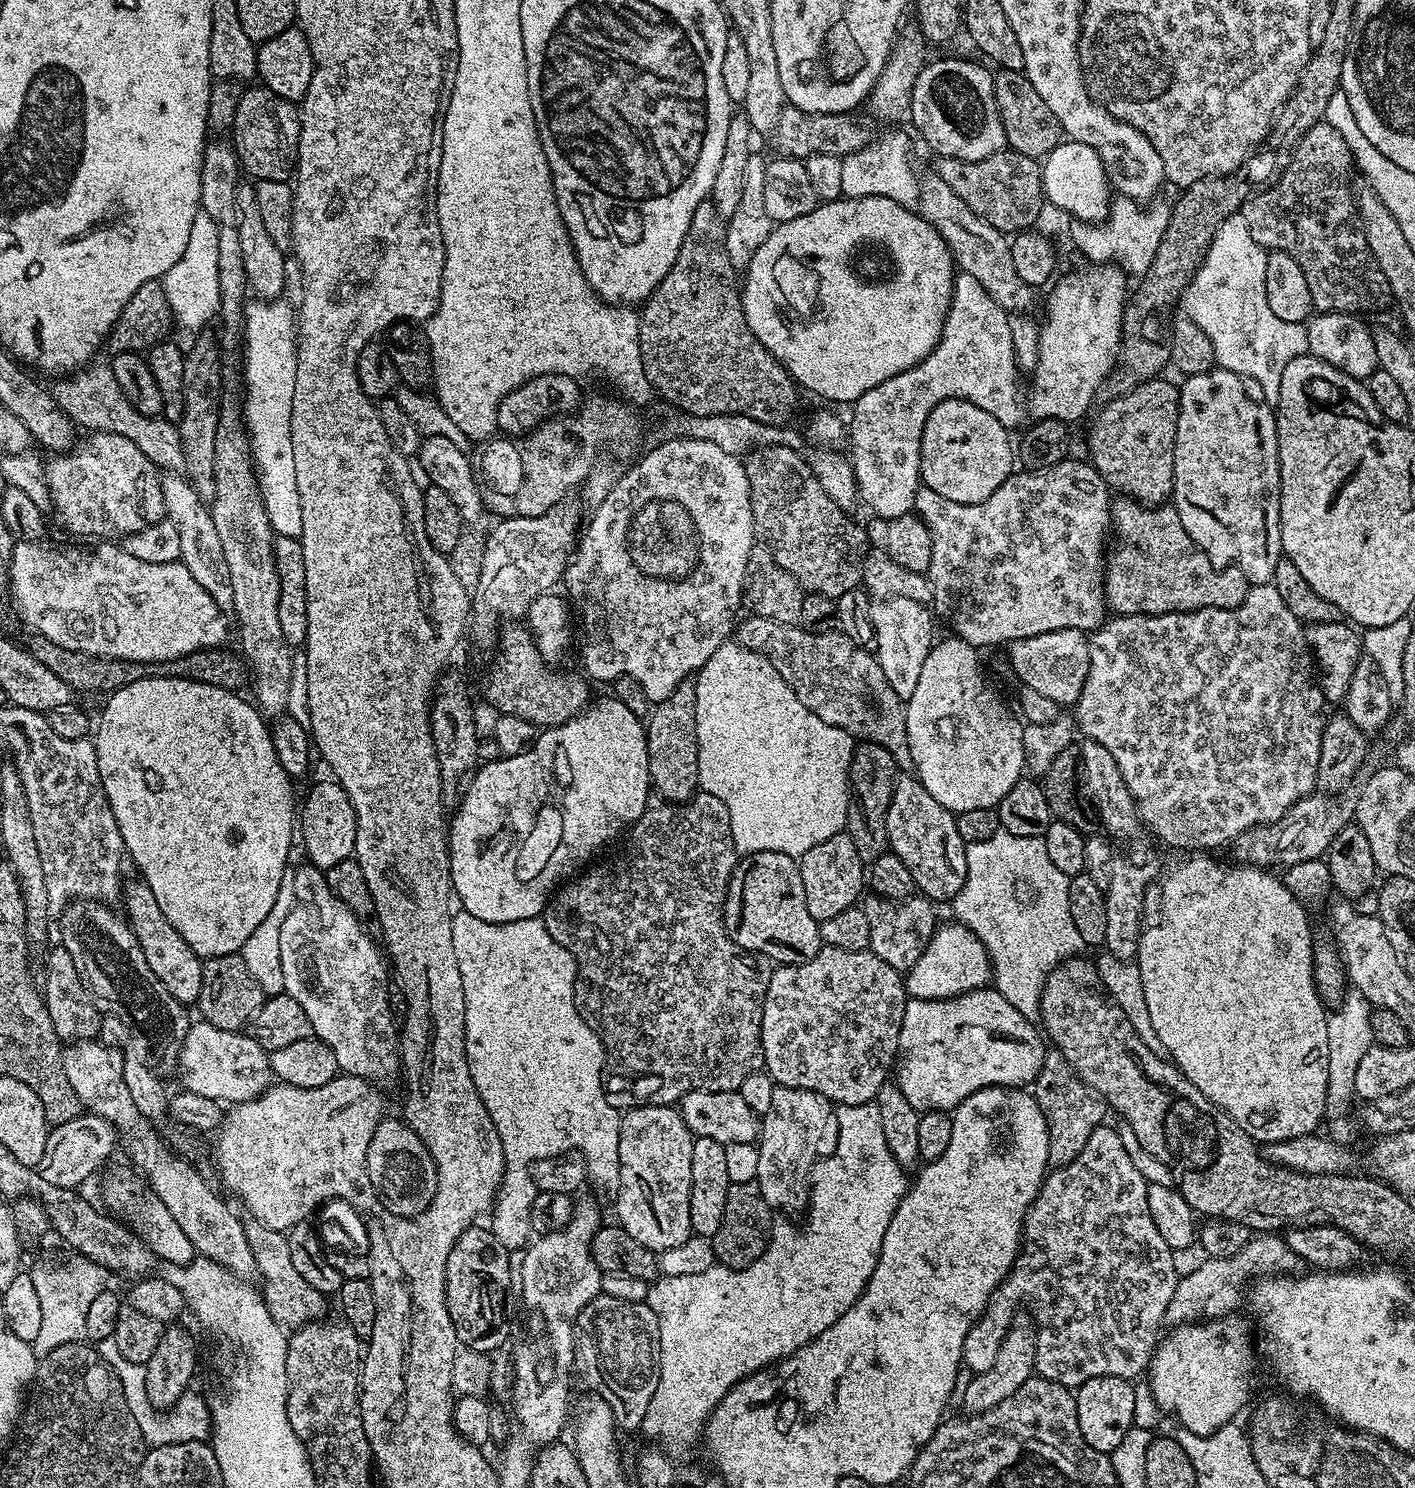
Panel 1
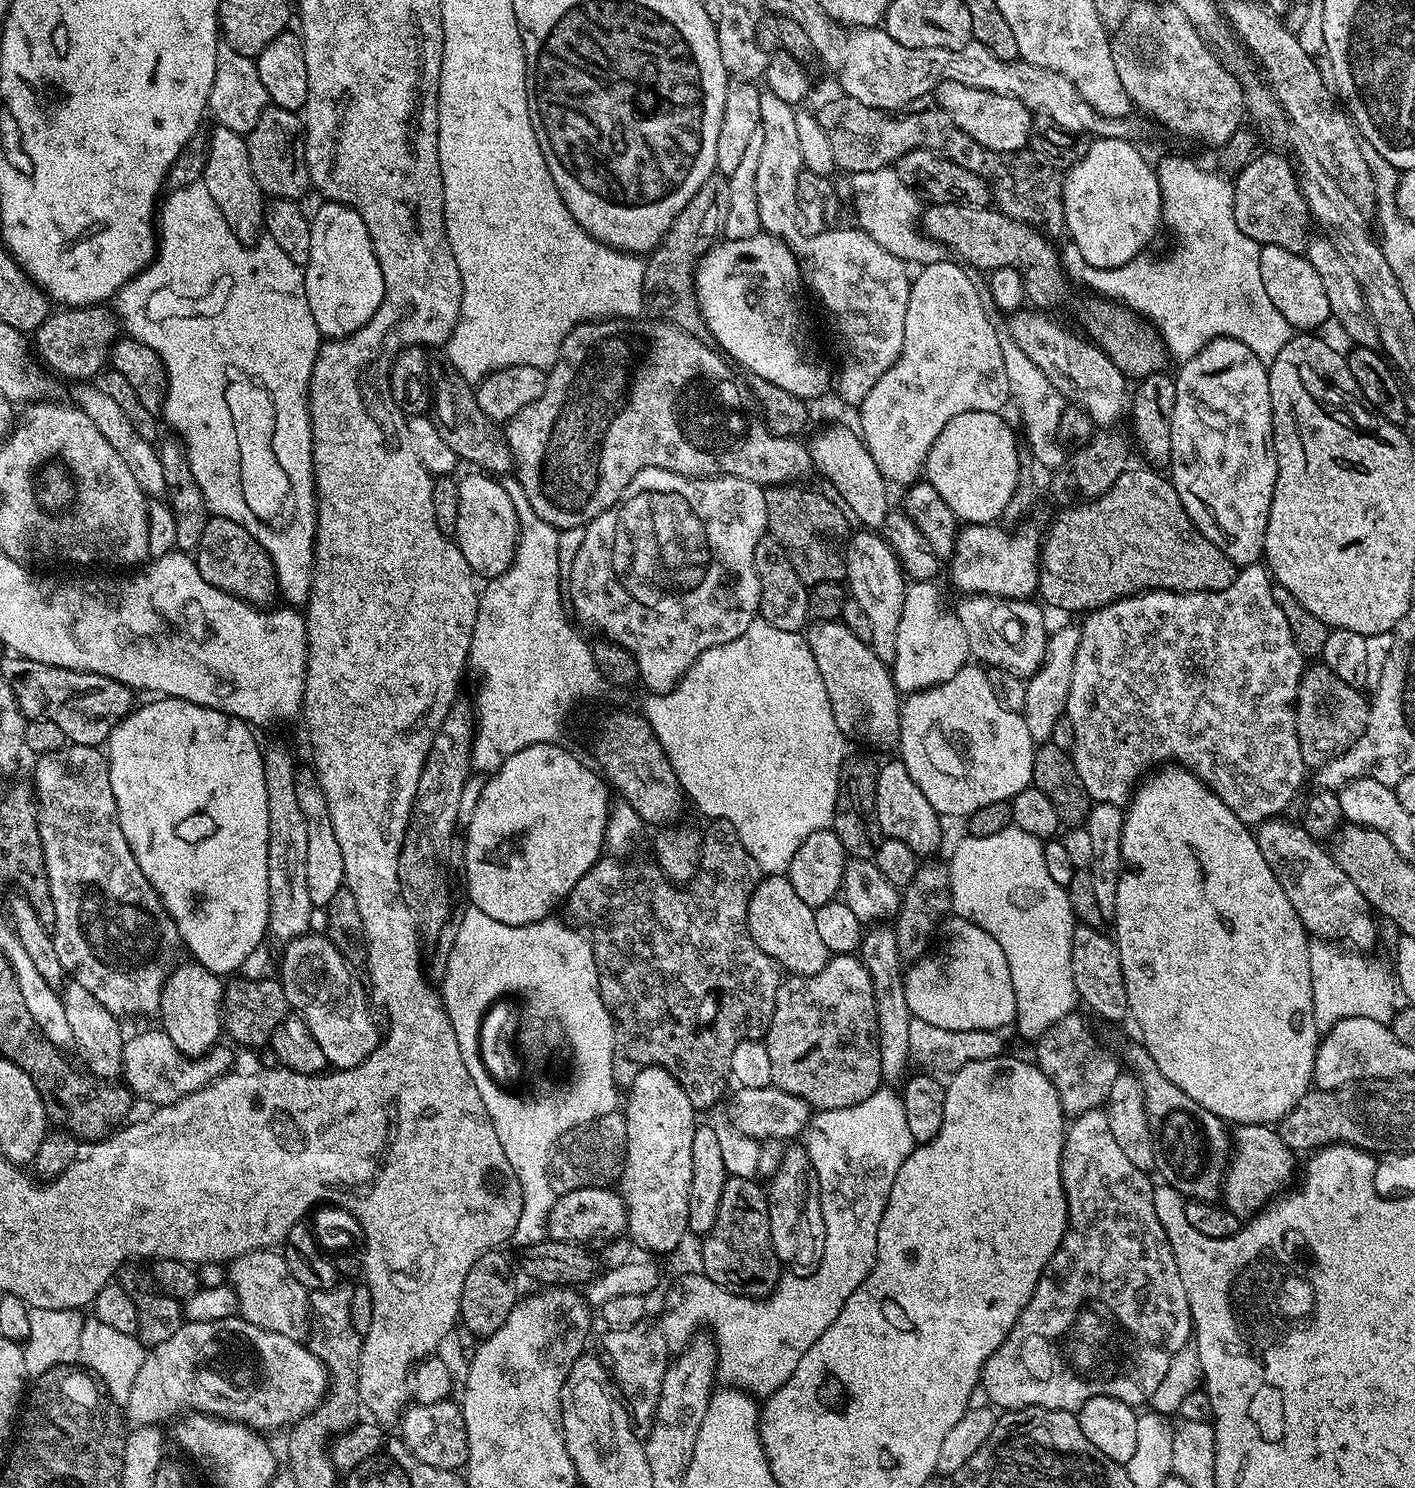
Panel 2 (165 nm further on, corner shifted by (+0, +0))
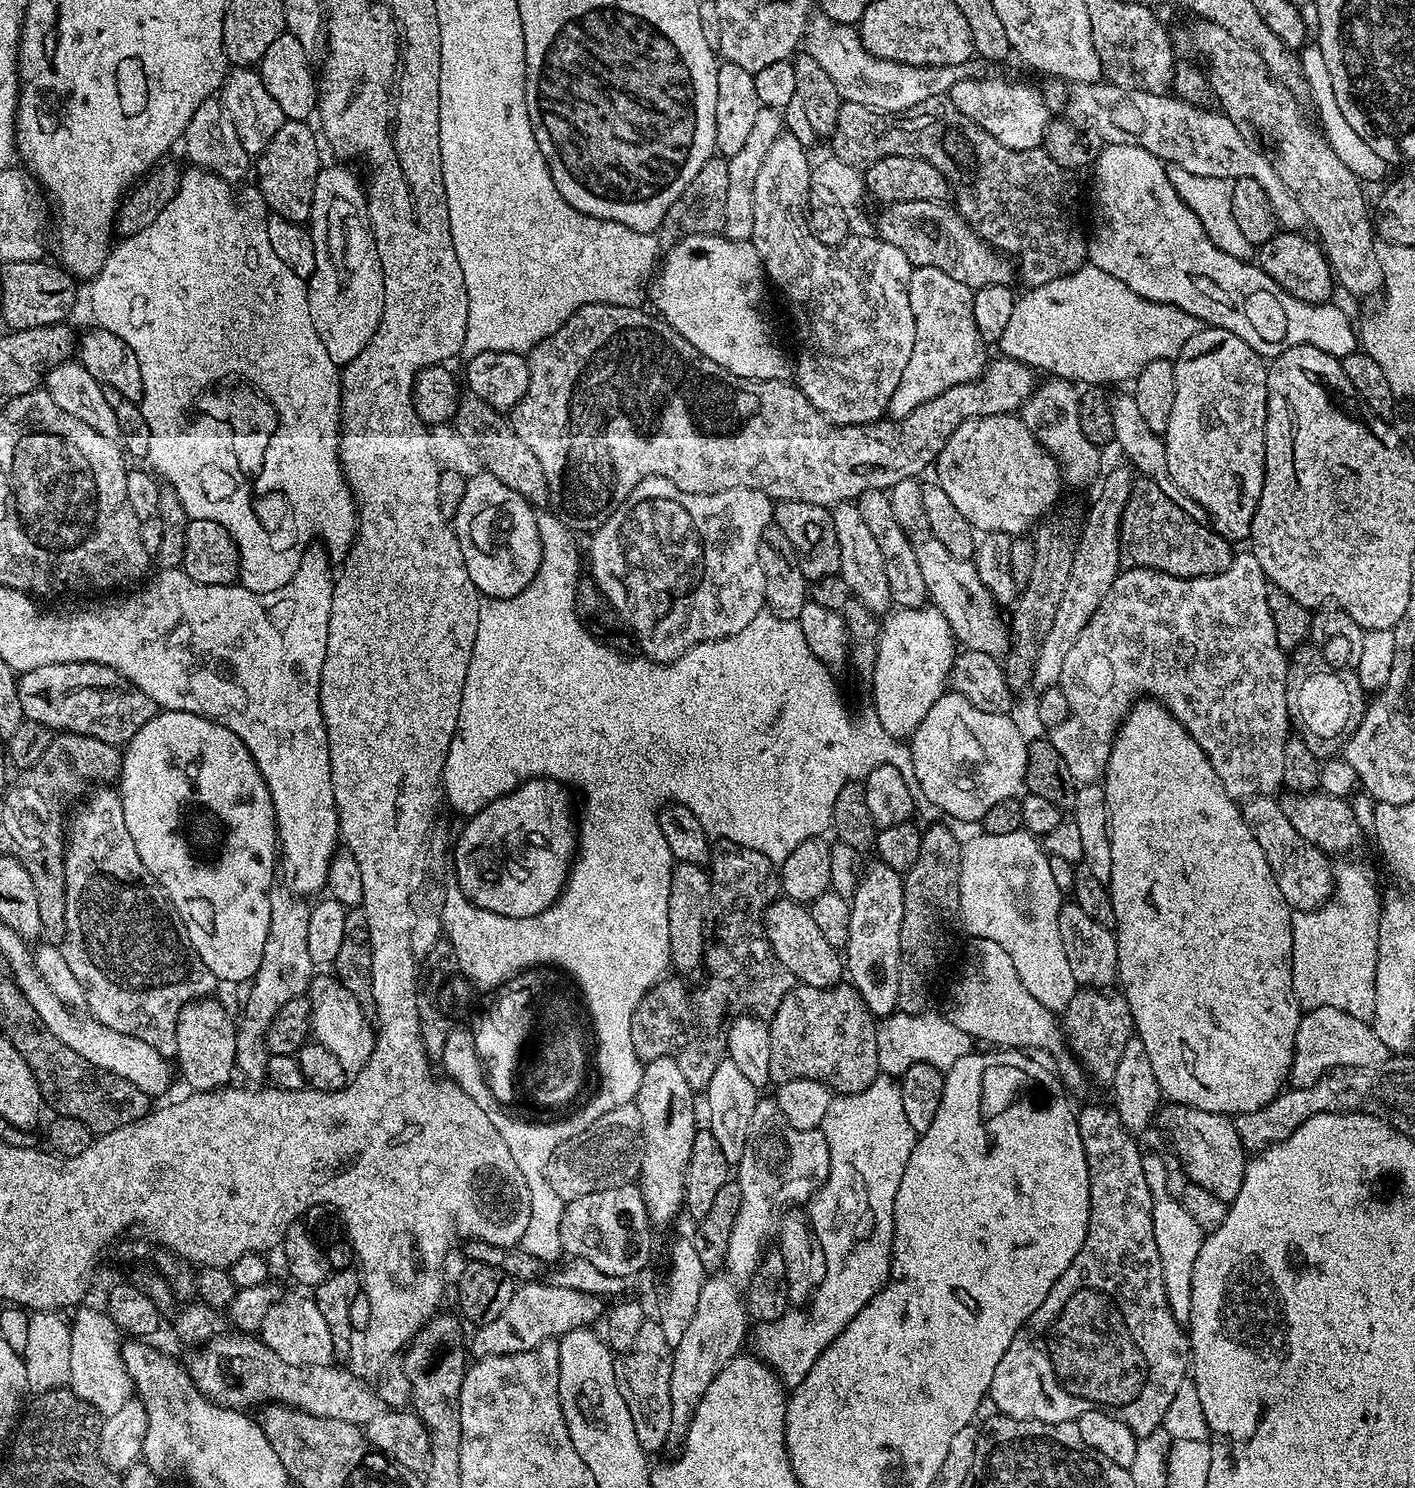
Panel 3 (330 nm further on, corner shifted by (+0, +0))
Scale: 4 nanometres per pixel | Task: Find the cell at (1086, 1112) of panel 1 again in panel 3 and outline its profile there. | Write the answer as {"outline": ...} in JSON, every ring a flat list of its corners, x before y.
{"outline":[[1081,987,1070,998,1062,1013,1062,1031,1073,1056,1080,1061,1087,1079,1096,1084,1111,1085,1114,1070,1118,1070,1118,1058,1128,1039,1134,1035,1130,1006,1126,998,1116,990]]}

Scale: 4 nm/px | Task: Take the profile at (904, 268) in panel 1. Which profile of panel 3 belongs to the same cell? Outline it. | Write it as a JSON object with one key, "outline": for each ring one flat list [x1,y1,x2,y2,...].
{"outline":[[723,234,687,236,676,241,663,253,662,263,650,280,651,307,660,319,682,334,690,346,706,354,706,358,718,362,718,366,730,370,730,374,738,374,747,380,788,380,790,360,784,357,783,350,776,345,776,332,772,329,772,316,768,313,764,284,764,267,751,240,729,240]]}

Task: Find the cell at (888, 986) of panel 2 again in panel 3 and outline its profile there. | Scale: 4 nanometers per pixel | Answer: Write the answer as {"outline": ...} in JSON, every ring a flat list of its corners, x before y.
{"outline":[[873,862,872,865,867,865,866,871,860,877,860,885,856,887,856,893,851,898,850,910,850,938,846,949,846,976,852,987,858,990,858,994,866,1002,866,1006,872,1011,876,1018,890,1017,898,1009,898,982,900,981,900,931,902,930,902,910,904,909,904,878,901,873,890,870,890,866]]}

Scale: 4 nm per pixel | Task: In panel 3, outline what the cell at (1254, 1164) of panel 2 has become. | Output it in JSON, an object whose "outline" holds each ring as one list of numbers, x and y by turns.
{"outline":[[1168,1102,1157,1111,1155,1123,1158,1128,1160,1124,1166,1135,1172,1136,1172,1148,1188,1175,1187,1179,1191,1183,1201,1184,1206,1190,1210,1190,1210,1194,1222,1198,1224,1204,1231,1204,1232,1199,1242,1190,1244,1171,1250,1163,1236,1129,1235,1119,1223,1112,1207,1112,1188,1108,1185,1104]]}

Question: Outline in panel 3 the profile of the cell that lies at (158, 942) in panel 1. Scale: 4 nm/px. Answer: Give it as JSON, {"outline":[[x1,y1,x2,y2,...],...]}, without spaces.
{"outline":[[201,998,187,1004,176,1019,175,1063,178,1072,184,1075,189,1089,197,1092,214,1092,229,1083,236,1068,237,1021,216,1001,216,998]]}

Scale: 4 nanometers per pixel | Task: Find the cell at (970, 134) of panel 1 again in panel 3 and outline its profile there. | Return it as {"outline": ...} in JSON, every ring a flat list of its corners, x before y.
{"outline":[[963,80,954,85,948,92,948,99,970,118,970,122,978,122,986,134,994,134,1002,146,1010,146,1014,150,1030,150,1039,148,1044,142,1044,131,1050,119,1048,104,1044,96,1036,88,1028,84,1011,84,1008,80]]}

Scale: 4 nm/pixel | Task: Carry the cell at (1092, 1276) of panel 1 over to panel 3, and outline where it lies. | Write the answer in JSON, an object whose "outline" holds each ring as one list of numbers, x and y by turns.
{"outline":[[1088,1104,1084,1109,1079,1109,1076,1121,1078,1122,1078,1134,1082,1134,1082,1150,1086,1150,1086,1166,1088,1167,1088,1177,1090,1178,1090,1222,1088,1223,1088,1233,1082,1242,1082,1250,1078,1250,1078,1254,1074,1258,1074,1262,1070,1262,1070,1266,1058,1278,1058,1282,1054,1282,1054,1286,1050,1290,1050,1294,1046,1294,1046,1302,1042,1302,1042,1306,1038,1306,1038,1310,1034,1310,1034,1314,1030,1314,1028,1321,1018,1330,1018,1334,1014,1334,1014,1342,1010,1342,1010,1346,1006,1346,1006,1354,1002,1354,1002,1362,998,1362,998,1366,994,1370,994,1378,990,1394,997,1403,997,1410,1002,1415,1009,1415,1010,1418,1035,1417,1047,1424,1057,1424,1058,1422,1066,1422,1067,1420,1075,1421,1078,1415,1078,1407,1076,1408,1076,1400,1085,1400,1083,1403,1090,1408,1100,1408,1103,1412,1111,1412,1125,1420,1130,1426,1130,1430,1139,1438,1150,1434,1155,1428,1161,1427,1164,1423,1164,1415,1170,1407,1170,1402,1174,1399,1174,1394,1178,1391,1184,1379,1190,1372,1190,1336,1187,1331,1172,1317,1172,1311,1168,1305,1166,1298,1166,1286,1162,1278,1162,1258,1158,1258,1158,1242,1154,1242,1154,1222,1152,1221,1152,1195,1150,1194,1150,1186,1146,1186,1146,1174,1142,1174,1142,1148,1135,1144,1133,1133,1127,1132,1122,1126,1122,1122,1118,1118,1115,1107,1104,1104]]}

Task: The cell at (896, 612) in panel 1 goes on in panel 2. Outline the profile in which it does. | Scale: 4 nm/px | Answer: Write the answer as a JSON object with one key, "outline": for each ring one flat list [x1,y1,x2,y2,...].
{"outline":[[876,530,853,531,846,552,846,588,851,599,866,610,870,626,874,626,871,648,878,659,892,662,895,658,895,638,899,619,902,618,906,577,892,548]]}

